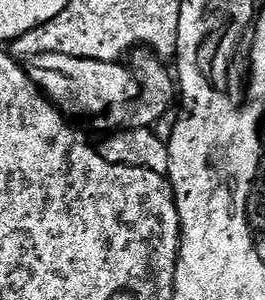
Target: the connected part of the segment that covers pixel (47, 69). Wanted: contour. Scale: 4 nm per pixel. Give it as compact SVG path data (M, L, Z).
M38 54L25 61L26 73L46 99L67 117L98 116L109 108L129 105L140 89L138 81L125 63L92 58L72 58L68 54Z

